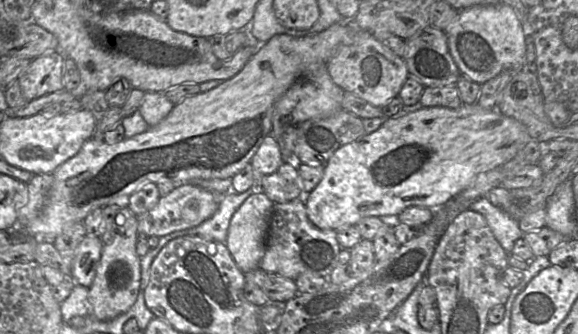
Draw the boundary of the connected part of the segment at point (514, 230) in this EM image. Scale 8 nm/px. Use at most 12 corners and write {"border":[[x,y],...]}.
{"border":[[487,196],[468,209],[485,218],[507,253],[524,233],[518,221]]}

